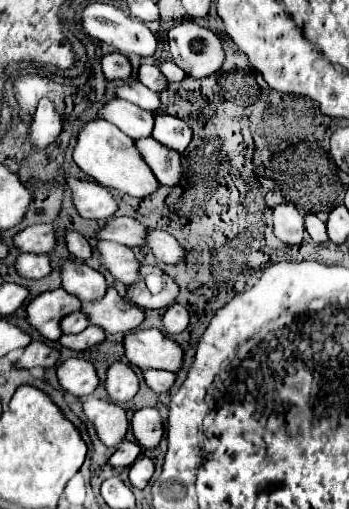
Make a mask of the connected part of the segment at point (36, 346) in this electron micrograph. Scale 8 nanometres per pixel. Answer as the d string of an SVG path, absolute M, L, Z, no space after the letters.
M32 341L22 357L16 361L16 367L20 369L32 369L32 367L52 367L60 359L60 351L48 347L44 341Z

